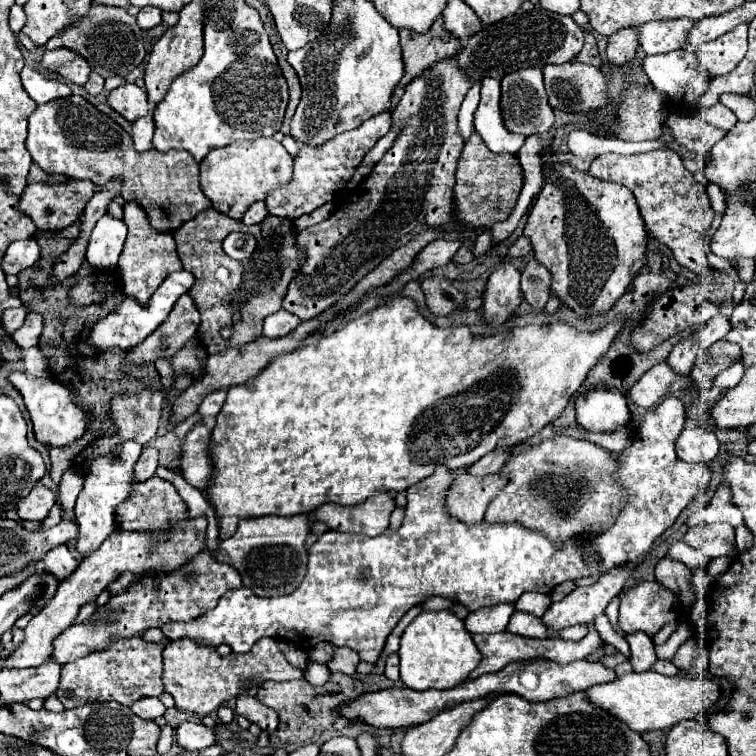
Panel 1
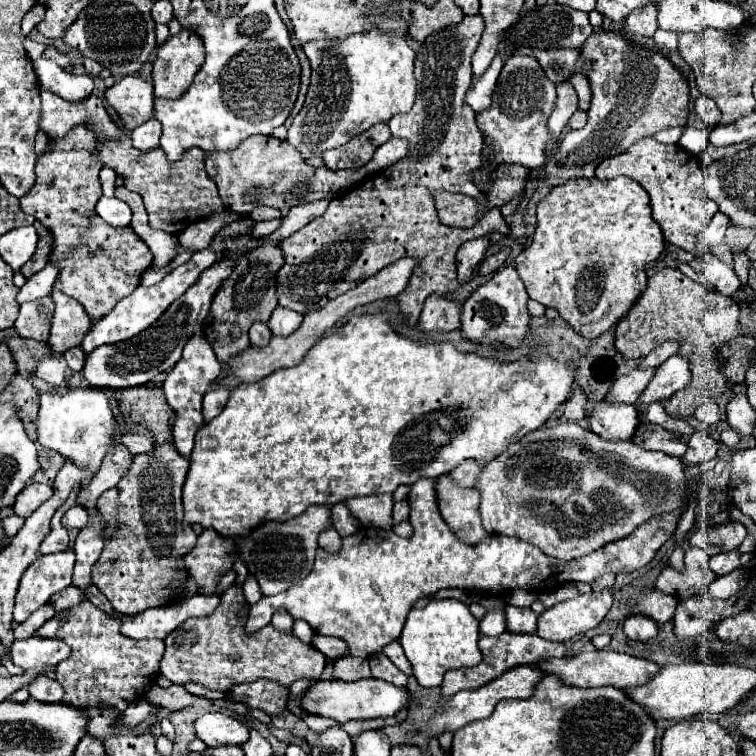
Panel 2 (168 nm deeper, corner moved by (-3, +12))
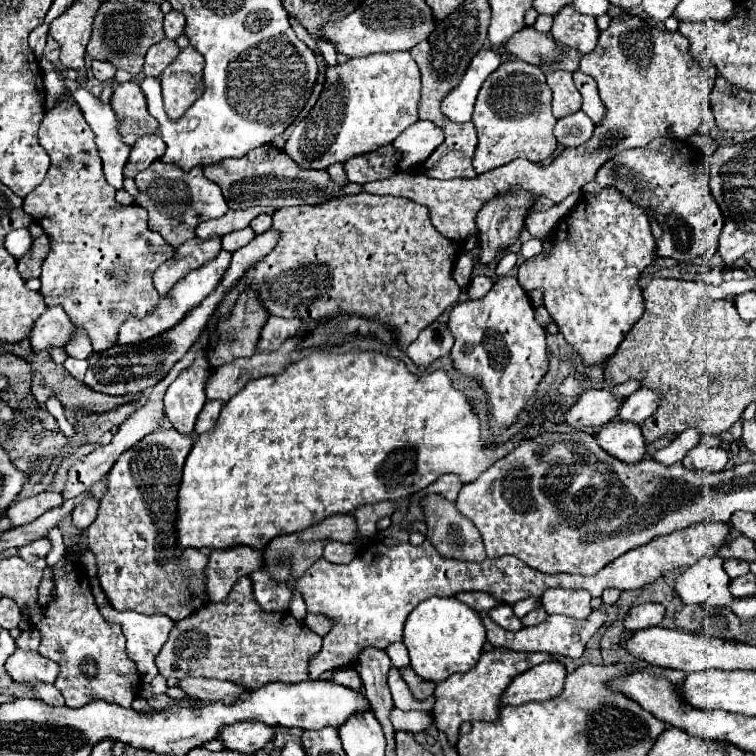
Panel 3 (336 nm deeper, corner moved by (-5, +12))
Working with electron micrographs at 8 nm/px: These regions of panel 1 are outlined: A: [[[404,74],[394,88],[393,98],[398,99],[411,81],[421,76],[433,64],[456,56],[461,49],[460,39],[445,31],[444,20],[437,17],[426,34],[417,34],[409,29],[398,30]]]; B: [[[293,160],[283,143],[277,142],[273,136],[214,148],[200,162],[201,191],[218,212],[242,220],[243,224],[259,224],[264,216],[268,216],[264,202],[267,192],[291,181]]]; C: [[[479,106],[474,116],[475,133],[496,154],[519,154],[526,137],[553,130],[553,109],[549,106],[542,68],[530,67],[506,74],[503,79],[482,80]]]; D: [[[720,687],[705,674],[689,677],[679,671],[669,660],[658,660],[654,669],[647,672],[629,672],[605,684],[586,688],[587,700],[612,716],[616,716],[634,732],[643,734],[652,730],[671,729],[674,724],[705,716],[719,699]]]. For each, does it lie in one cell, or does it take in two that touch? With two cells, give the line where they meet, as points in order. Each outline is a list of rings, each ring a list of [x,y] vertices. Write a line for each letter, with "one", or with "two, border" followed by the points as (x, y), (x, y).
A: one
B: two, border (263, 201), (255, 200), (242, 214), (240, 219)
C: two, border (500, 81), (499, 104), (504, 123), (508, 128), (521, 133), (525, 137)
D: two, border (653, 670), (667, 675), (675, 675), (680, 672)

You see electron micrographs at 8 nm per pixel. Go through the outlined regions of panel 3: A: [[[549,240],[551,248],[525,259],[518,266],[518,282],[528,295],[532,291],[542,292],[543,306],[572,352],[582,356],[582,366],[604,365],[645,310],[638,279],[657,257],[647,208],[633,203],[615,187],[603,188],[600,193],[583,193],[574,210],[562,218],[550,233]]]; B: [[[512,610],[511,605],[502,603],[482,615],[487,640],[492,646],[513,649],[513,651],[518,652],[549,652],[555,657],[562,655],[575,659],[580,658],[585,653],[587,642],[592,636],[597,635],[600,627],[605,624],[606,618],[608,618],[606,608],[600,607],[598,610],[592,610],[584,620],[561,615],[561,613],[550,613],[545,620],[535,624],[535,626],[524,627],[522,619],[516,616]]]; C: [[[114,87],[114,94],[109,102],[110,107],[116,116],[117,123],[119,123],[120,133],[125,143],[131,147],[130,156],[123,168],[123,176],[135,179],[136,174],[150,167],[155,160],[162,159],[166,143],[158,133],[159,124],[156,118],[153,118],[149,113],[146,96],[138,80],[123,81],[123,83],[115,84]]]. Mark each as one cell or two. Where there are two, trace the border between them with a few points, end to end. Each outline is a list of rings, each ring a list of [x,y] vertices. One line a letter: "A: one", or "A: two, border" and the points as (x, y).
A: one
B: two, border (485, 614), (509, 631), (515, 631), (523, 627)
C: two, border (157, 133), (144, 134), (131, 147)

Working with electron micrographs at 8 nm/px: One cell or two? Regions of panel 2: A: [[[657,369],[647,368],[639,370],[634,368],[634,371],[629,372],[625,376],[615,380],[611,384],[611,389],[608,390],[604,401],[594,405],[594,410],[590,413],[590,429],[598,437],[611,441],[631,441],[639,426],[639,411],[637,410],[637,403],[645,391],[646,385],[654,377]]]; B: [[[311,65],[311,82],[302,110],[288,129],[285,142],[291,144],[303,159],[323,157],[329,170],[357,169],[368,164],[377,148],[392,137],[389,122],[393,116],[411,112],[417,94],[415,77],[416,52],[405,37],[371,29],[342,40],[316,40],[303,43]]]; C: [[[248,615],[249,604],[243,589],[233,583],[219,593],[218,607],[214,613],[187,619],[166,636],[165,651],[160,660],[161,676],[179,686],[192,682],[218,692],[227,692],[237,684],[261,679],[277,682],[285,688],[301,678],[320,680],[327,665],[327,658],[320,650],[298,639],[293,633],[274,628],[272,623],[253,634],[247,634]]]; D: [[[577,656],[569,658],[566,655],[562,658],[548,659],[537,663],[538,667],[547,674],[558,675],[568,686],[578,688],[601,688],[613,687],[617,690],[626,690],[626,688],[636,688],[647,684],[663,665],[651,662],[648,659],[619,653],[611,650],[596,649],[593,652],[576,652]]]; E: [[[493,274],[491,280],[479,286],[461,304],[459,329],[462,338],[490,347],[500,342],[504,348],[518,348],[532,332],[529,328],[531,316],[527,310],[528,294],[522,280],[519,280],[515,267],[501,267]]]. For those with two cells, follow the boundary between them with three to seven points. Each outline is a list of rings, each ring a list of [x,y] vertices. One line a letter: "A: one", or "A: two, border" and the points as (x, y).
A: two, border (604, 401), (607, 403), (618, 402), (636, 405)
B: two, border (386, 123), (376, 123), (342, 145), (330, 148), (323, 156)
C: one
D: one
E: one

